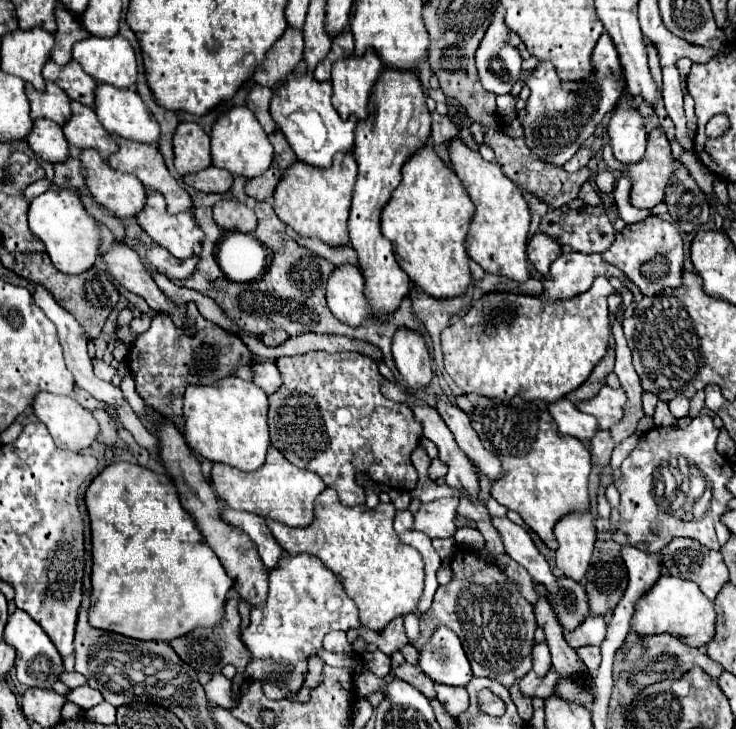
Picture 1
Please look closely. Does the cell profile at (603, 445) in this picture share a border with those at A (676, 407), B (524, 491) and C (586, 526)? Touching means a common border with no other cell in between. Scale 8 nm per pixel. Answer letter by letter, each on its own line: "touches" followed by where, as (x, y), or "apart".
A: apart
B: touches (590, 455)
C: apart

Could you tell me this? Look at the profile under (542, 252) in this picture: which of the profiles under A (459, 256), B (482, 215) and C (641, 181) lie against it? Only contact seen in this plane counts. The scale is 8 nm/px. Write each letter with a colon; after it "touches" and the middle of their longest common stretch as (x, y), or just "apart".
A: apart
B: touches (526, 253)
C: apart

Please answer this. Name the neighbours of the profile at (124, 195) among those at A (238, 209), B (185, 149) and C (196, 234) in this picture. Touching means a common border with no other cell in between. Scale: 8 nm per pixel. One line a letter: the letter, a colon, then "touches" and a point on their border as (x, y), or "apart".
A: apart
B: apart
C: touches (145, 202)

